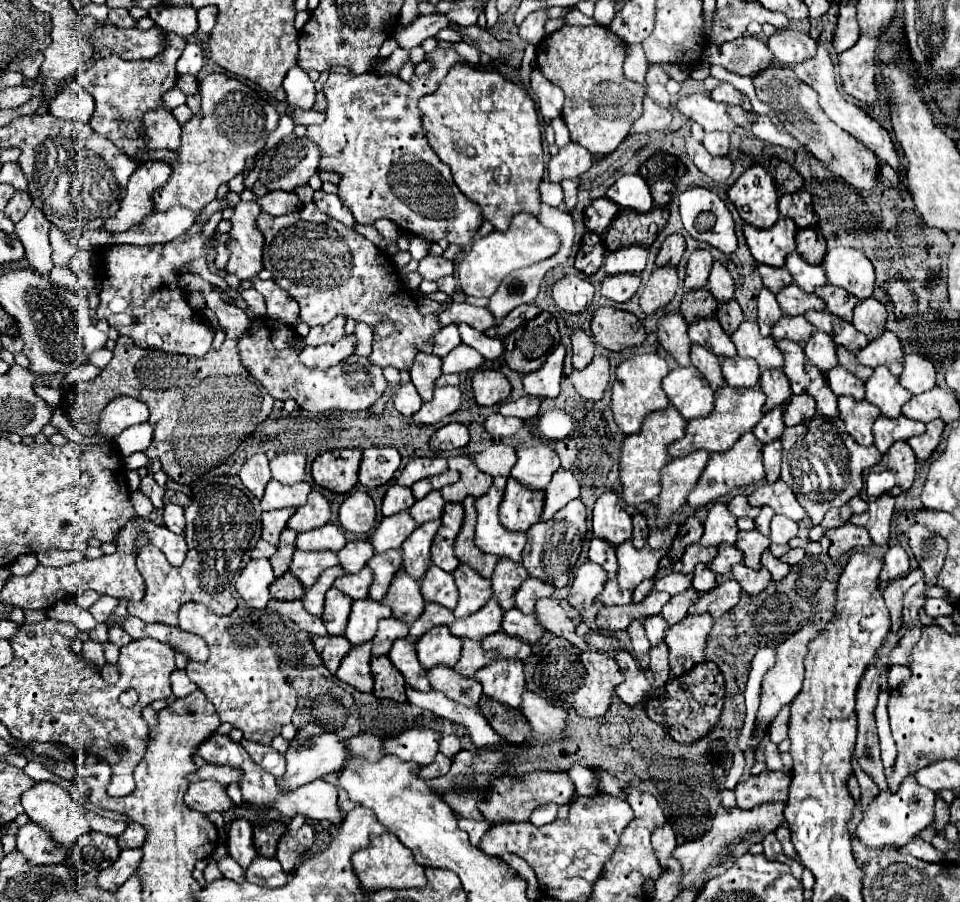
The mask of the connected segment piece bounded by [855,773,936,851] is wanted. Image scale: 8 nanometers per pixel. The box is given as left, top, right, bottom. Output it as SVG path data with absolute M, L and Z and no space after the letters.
M911 773L909 777L905 777L905 781L901 783L899 791L893 795L891 791L881 791L879 797L873 801L873 805L867 807L863 821L857 825L857 839L863 845L869 845L869 849L877 851L883 847L903 847L909 841L917 839L919 833L929 827L933 823L933 807L935 807L936 793L931 789L917 785L915 781L915 773Z

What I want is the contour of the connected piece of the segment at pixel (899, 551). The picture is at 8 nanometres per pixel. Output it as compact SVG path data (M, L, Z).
M895 545L885 555L885 565L879 575L881 581L891 581L897 577L905 577L909 573L909 555L901 545Z

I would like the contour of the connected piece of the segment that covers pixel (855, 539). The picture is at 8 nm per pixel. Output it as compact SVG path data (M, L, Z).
M845 523L845 525L837 527L837 529L829 529L825 533L825 537L831 539L829 555L833 559L839 559L847 551L871 545L871 537L869 537L867 529L859 527L859 525L853 525L853 523Z

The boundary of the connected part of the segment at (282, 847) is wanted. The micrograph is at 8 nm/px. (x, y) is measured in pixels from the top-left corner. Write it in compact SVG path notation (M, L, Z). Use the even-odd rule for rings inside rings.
M309 823L301 825L297 831L287 831L285 837L279 839L275 857L279 859L285 873L295 869L301 853L313 845L313 839L315 839L315 831L313 831L313 825Z

